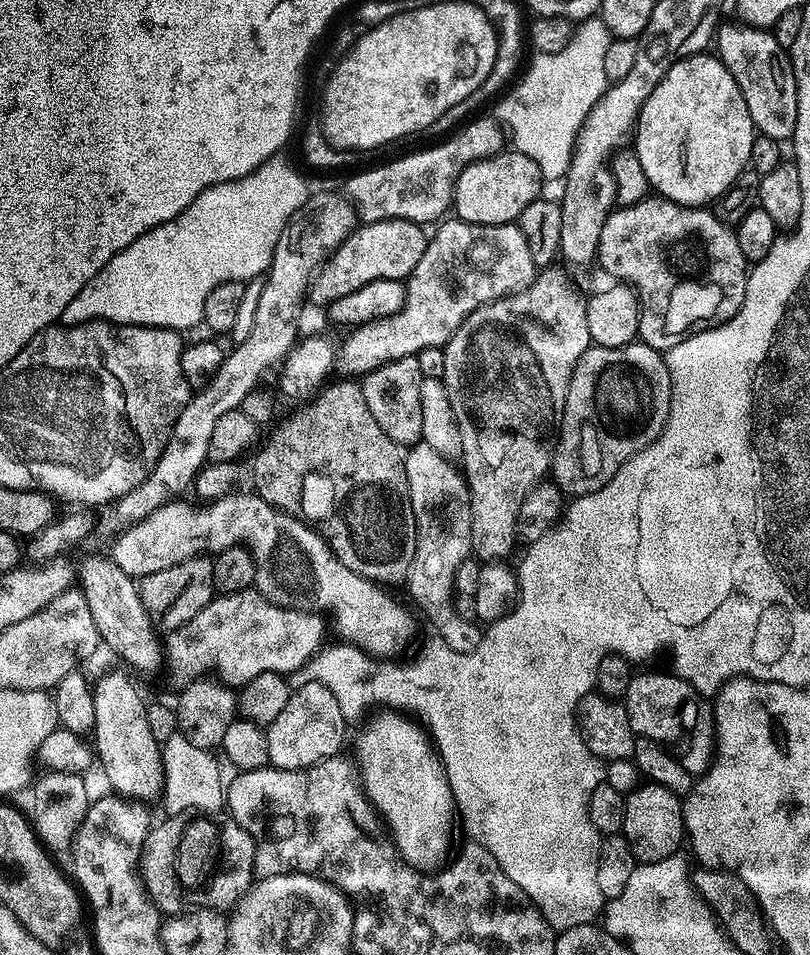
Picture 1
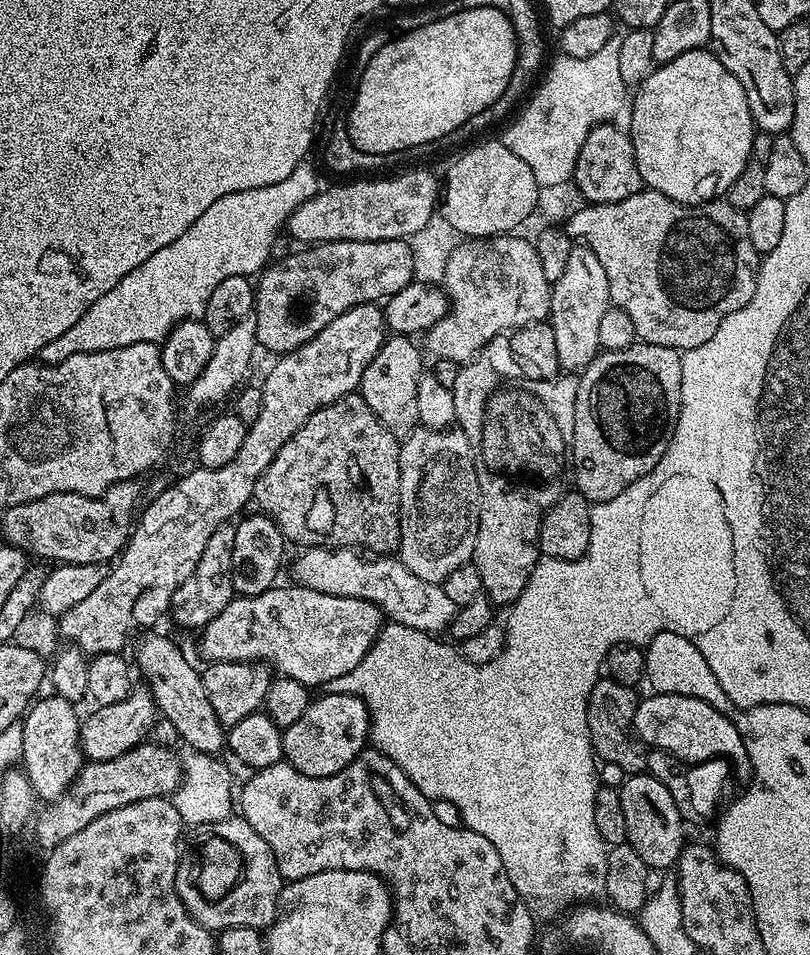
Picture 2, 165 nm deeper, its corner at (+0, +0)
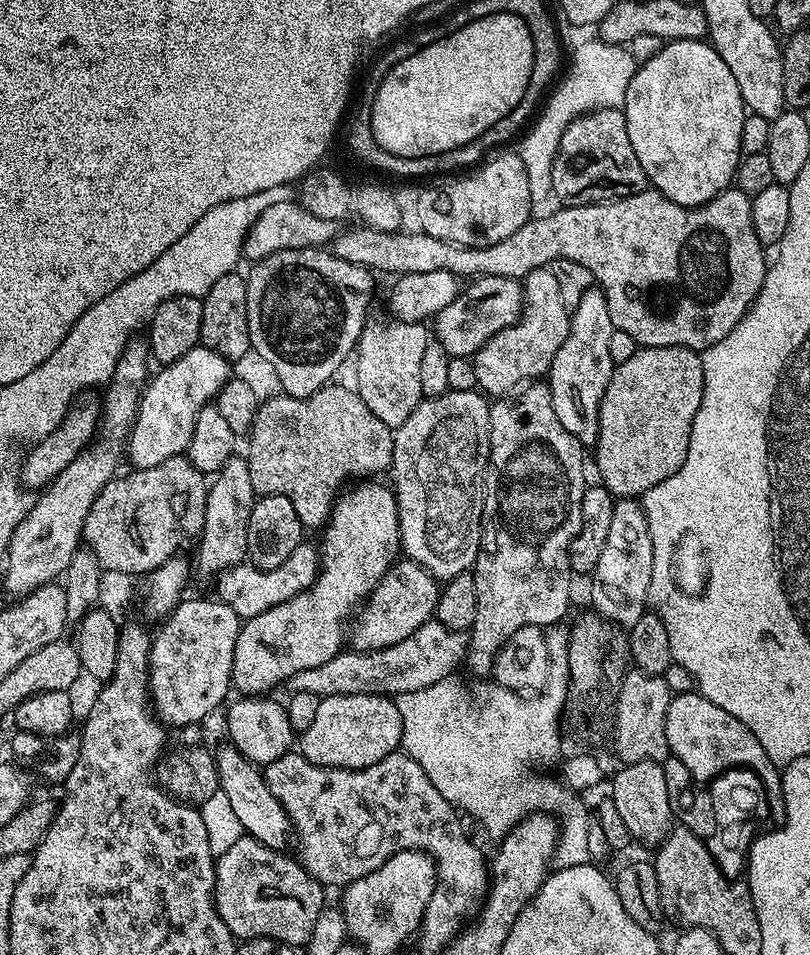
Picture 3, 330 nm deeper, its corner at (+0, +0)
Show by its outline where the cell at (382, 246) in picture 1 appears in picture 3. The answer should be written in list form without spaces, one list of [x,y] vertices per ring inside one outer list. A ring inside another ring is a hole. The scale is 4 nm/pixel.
[[[319,247],[303,248],[302,250],[282,250],[278,254],[270,254],[270,258],[262,258],[251,265],[252,268],[246,272],[248,289],[246,290],[246,302],[248,303],[248,321],[250,322],[251,351],[257,352],[266,363],[272,367],[276,380],[281,384],[283,395],[294,398],[306,398],[314,394],[320,388],[325,387],[333,379],[332,376],[344,364],[344,359],[355,353],[359,343],[360,335],[364,332],[364,325],[369,319],[368,303],[372,300],[372,278],[373,273],[362,265],[354,265],[352,262],[343,261],[335,256],[331,250],[321,250]]]

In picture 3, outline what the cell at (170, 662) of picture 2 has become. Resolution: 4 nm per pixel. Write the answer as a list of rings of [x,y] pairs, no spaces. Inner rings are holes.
[[[231,746],[215,749],[214,755],[220,779],[219,792],[226,794],[238,822],[242,822],[245,833],[266,847],[283,849],[283,844],[293,835],[292,823],[282,810],[278,798],[270,794],[270,786],[266,786],[263,771],[257,765],[251,764],[237,748]]]

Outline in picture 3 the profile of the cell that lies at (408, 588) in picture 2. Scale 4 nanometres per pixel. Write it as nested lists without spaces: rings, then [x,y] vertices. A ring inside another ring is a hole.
[[[301,542],[294,546],[294,554],[282,562],[282,566],[274,566],[274,570],[262,570],[255,568],[250,563],[242,563],[233,568],[228,568],[215,577],[215,595],[226,606],[233,608],[241,621],[254,618],[262,614],[262,610],[270,610],[270,606],[278,606],[286,602],[294,594],[306,590],[316,580],[316,573],[320,571],[320,554],[315,547],[308,542]]]

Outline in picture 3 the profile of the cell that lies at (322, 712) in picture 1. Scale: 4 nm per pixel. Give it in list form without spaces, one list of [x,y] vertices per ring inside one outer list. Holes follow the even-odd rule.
[[[346,694],[345,696],[325,696],[321,699],[316,717],[305,732],[299,733],[298,751],[310,762],[327,768],[365,768],[382,762],[392,752],[401,747],[402,714],[398,714],[395,699],[387,696],[367,696],[366,694]]]

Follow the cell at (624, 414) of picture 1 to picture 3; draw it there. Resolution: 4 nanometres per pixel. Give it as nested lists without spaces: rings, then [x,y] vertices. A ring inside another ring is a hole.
[[[637,347],[626,362],[615,365],[598,410],[596,472],[613,497],[643,497],[650,486],[666,482],[686,462],[694,414],[702,406],[702,358],[694,348]]]

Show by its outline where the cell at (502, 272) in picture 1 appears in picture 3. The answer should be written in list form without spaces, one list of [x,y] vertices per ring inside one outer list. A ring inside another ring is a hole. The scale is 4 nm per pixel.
[[[551,267],[535,268],[531,274],[523,277],[522,287],[524,307],[520,319],[511,324],[509,328],[504,328],[494,338],[490,338],[476,351],[475,356],[471,357],[479,391],[492,398],[507,397],[509,394],[515,393],[521,386],[527,385],[537,378],[547,377],[548,368],[554,362],[554,354],[558,354],[558,346],[562,346],[562,342],[566,342],[570,310],[566,306],[562,306],[562,293],[558,291],[558,281],[554,279]]]

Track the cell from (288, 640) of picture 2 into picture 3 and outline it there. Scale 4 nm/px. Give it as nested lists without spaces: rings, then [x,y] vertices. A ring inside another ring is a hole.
[[[407,558],[397,559],[359,609],[356,625],[354,620],[350,628],[351,647],[357,652],[373,652],[410,638],[418,626],[435,617],[441,587],[441,581],[420,564]]]

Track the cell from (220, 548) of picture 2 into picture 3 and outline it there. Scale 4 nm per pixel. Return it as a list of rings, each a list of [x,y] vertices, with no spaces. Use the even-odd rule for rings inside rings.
[[[247,459],[240,463],[240,470],[232,468],[228,474],[226,466],[226,470],[220,470],[211,477],[206,498],[204,529],[194,548],[196,564],[200,567],[202,575],[215,578],[228,568],[245,563],[246,530],[250,522],[250,510],[256,505],[257,499],[254,486],[250,482],[250,466]]]

